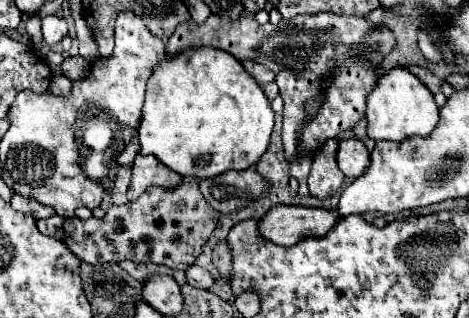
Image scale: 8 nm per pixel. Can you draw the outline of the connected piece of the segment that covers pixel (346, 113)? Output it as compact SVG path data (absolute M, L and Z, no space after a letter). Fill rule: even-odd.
M209 16L203 24L185 22L179 24L173 36L167 40L167 54L177 54L183 48L217 46L237 60L251 58L275 74L281 98L285 102L283 110L283 152L289 164L297 162L301 156L315 156L329 138L341 138L345 132L365 118L365 100L373 92L383 64L373 64L365 54L361 54L361 44L365 36L373 32L375 24L365 18L355 16L297 16L295 20L281 20L279 24L259 24L253 18L223 20L219 16ZM313 98L321 100L315 116L307 116L309 102Z

